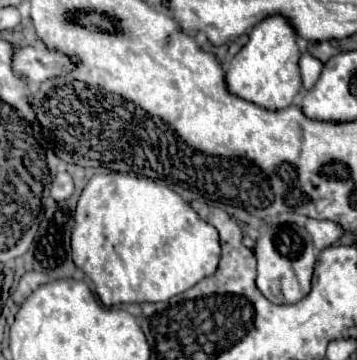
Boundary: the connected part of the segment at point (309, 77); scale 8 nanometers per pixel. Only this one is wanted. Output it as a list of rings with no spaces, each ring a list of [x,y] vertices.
[[[302,52],[302,56],[300,56],[300,78],[302,78],[304,90],[310,90],[316,84],[320,70],[322,70],[322,62],[308,52]]]

